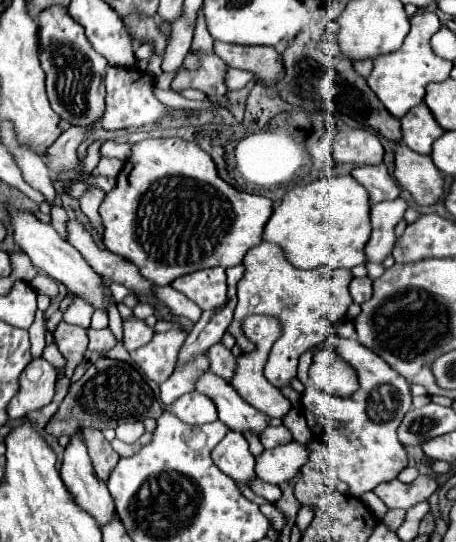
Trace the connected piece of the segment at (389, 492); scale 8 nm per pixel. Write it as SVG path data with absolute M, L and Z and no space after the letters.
M420 474L414 482L404 484L400 480L384 482L374 488L374 494L384 500L388 508L412 508L418 502L428 500L438 488L438 478L432 474Z

